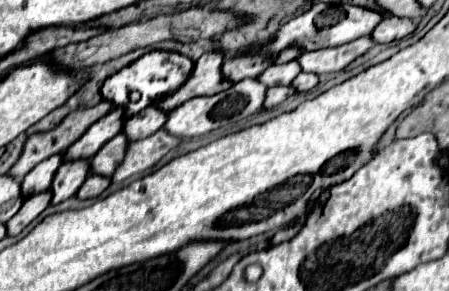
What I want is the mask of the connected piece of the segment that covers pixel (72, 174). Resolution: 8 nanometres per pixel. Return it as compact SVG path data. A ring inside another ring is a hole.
M72 160L64 162L52 182L52 204L60 204L62 200L74 196L80 190L80 184L90 174L90 162L88 160Z

